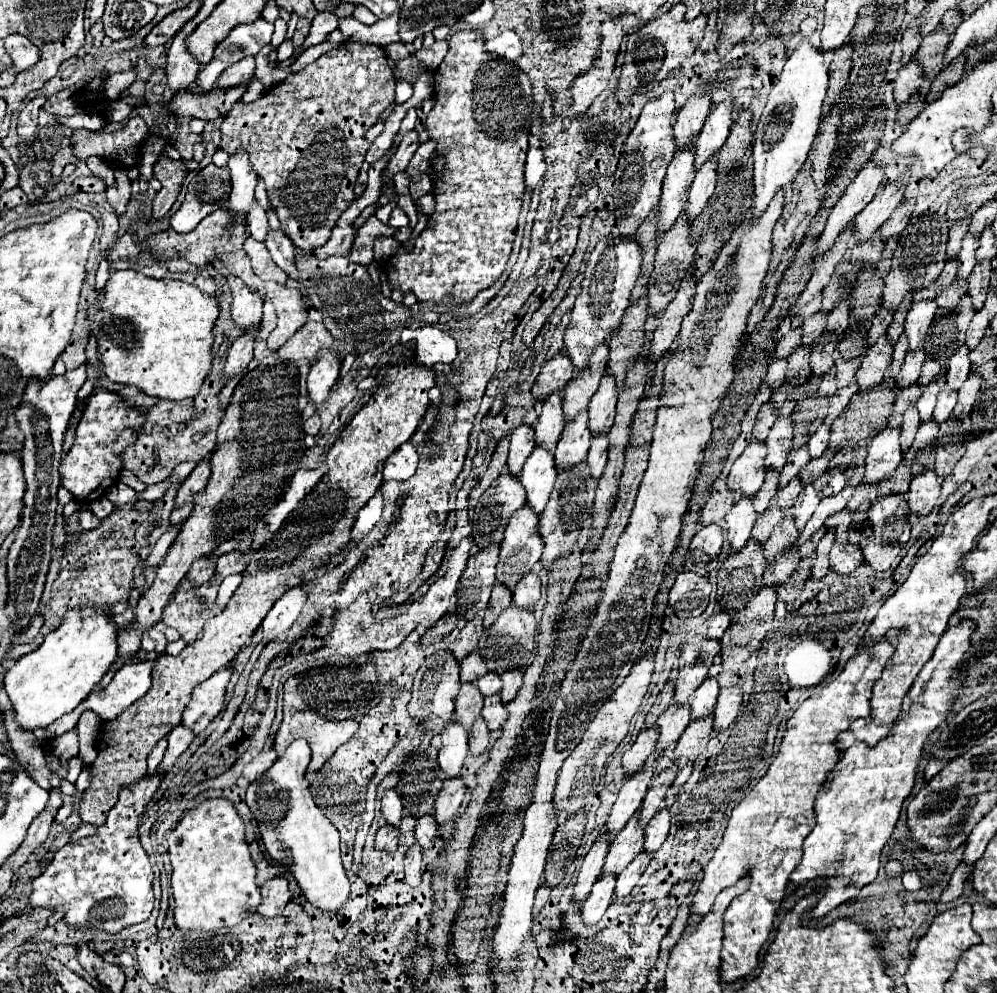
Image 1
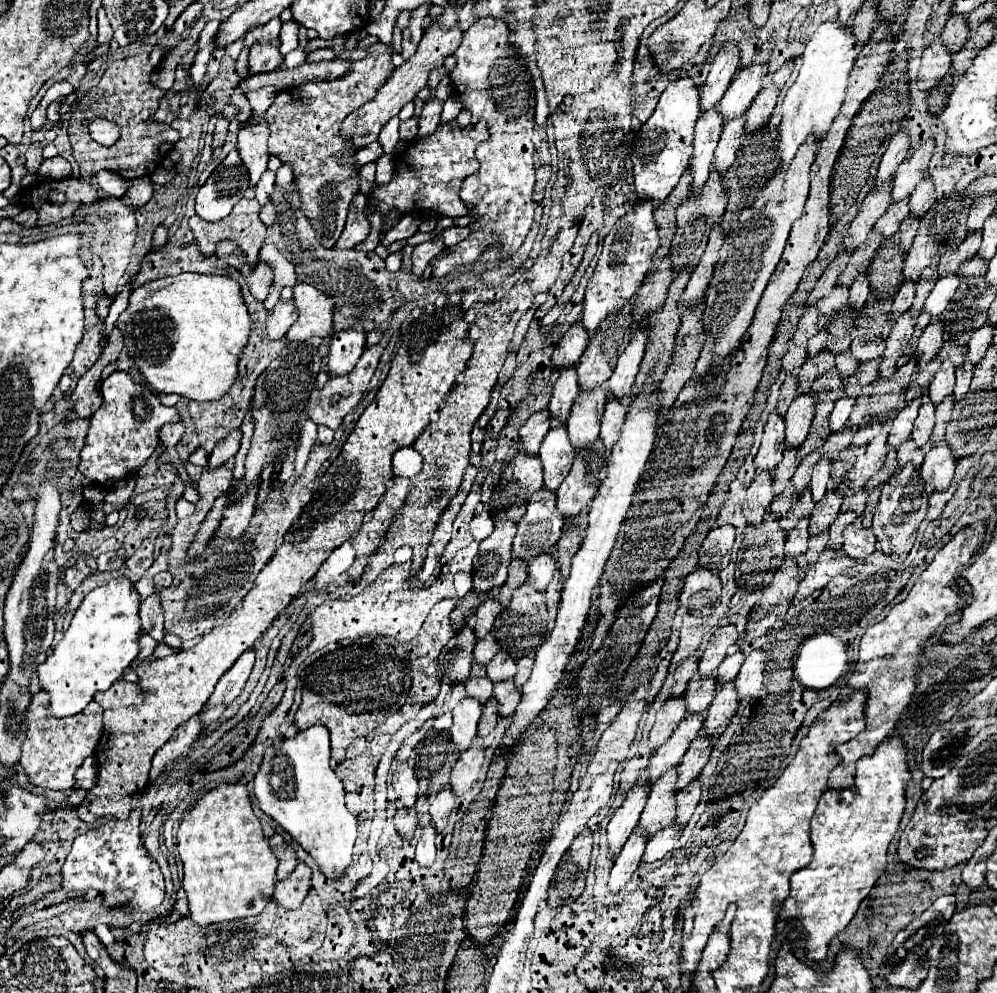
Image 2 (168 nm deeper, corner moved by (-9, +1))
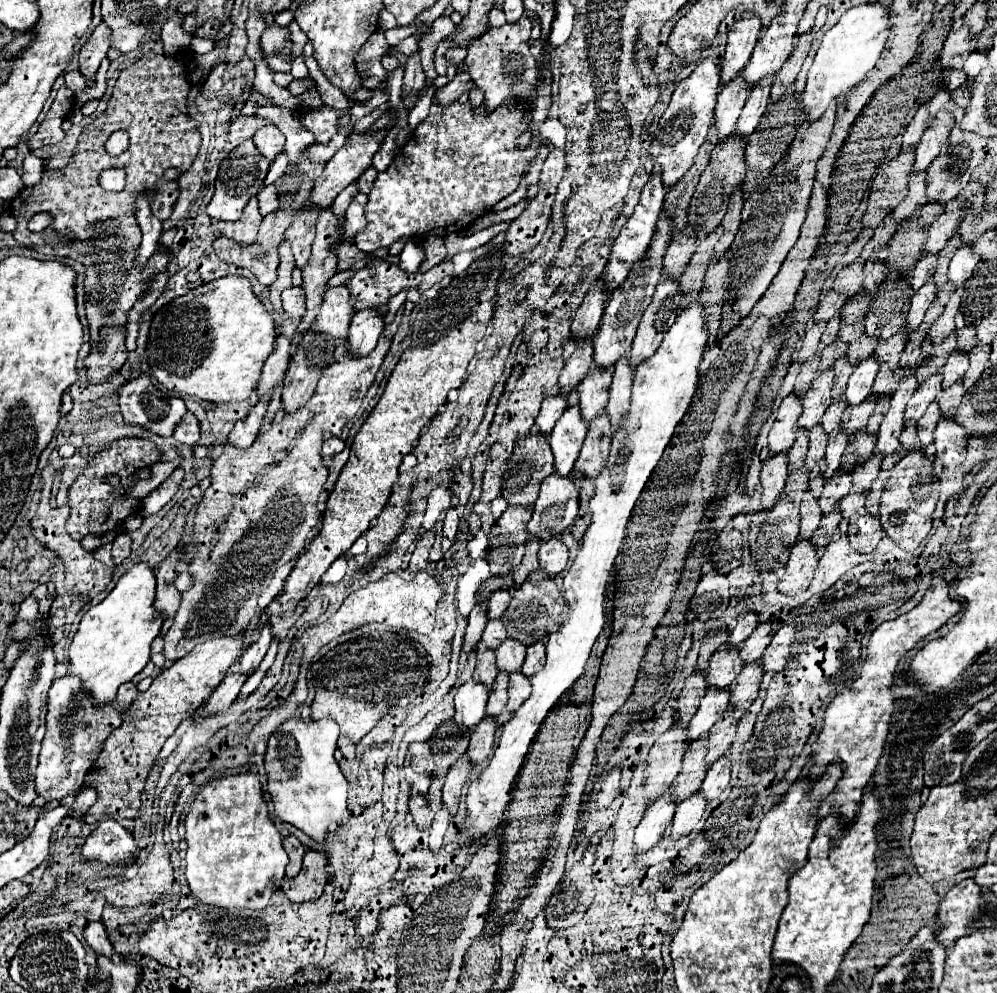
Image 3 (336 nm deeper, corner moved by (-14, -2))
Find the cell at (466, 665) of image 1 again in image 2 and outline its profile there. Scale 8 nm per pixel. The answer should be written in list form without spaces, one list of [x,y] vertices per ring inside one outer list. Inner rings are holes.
[[[486,635],[484,639],[480,639],[480,641],[476,643],[474,661],[476,661],[476,663],[482,663],[482,665],[488,665],[488,663],[494,659],[496,653],[498,653],[498,645],[496,645],[494,637],[492,637],[492,635]]]

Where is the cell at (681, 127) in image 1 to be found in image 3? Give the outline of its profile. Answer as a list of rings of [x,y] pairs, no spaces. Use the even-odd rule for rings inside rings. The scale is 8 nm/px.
[[[743,12],[735,18],[735,24],[729,30],[729,42],[725,56],[721,60],[721,86],[733,80],[747,64],[761,30],[761,18],[753,12]]]

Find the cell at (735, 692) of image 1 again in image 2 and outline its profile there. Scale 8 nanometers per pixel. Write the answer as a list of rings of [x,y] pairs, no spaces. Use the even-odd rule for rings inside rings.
[[[752,651],[746,661],[742,663],[742,669],[734,681],[740,701],[744,701],[748,695],[758,693],[762,689],[762,679],[766,671],[766,653],[764,651]]]

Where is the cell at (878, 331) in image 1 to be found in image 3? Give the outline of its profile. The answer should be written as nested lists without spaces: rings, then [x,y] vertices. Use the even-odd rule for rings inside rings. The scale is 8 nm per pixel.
[[[924,255],[915,266],[915,274],[911,278],[911,286],[913,290],[919,290],[929,278],[932,278],[937,266],[938,255]]]

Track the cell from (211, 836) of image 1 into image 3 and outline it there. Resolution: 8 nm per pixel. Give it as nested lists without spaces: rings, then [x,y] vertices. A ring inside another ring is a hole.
[[[237,774],[211,780],[203,786],[189,808],[185,818],[185,842],[187,842],[187,866],[185,878],[193,896],[203,904],[213,904],[223,910],[251,908],[263,910],[275,890],[281,888],[285,878],[285,866],[289,856],[281,846],[281,834],[269,818],[269,810],[263,798],[261,780],[257,774]]]

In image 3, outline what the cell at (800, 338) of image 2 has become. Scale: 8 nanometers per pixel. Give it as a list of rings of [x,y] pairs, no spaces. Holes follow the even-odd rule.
[[[833,289],[830,290],[823,298],[820,300],[819,306],[814,311],[813,321],[828,322],[837,312],[836,304],[838,301],[838,295],[844,295],[842,293],[838,293]]]

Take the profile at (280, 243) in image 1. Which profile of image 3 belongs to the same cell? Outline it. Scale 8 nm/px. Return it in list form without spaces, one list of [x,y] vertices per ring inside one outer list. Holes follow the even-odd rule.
[[[271,184],[271,186],[263,186],[263,188],[261,188],[261,192],[257,194],[257,198],[259,198],[259,210],[261,210],[261,214],[263,214],[263,216],[267,216],[269,212],[273,212],[273,210],[277,210],[277,208],[279,208],[277,190],[275,190],[275,186],[273,186],[273,184]]]

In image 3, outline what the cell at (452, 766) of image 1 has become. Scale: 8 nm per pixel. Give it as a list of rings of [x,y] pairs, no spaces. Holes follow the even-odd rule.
[[[471,678],[465,684],[461,684],[455,694],[457,720],[473,728],[485,716],[487,696],[489,696],[489,688],[485,684],[479,684],[479,680]]]

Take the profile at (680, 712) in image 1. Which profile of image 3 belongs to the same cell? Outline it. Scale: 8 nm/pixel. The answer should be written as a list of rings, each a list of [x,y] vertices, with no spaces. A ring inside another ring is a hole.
[[[723,644],[711,656],[707,682],[715,684],[717,688],[727,688],[741,672],[741,668],[743,668],[743,660],[739,658],[739,648],[727,648],[727,644]]]

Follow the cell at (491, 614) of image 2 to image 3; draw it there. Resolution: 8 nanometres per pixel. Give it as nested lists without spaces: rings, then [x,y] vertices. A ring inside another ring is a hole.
[[[495,590],[489,598],[489,618],[501,618],[509,602],[511,602],[509,590]]]

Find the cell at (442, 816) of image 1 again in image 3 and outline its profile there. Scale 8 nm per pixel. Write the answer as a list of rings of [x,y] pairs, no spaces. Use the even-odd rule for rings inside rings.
[[[485,716],[471,732],[471,742],[467,748],[467,756],[473,760],[473,764],[481,764],[489,758],[493,752],[493,738],[497,730],[497,718],[491,720],[491,716]]]

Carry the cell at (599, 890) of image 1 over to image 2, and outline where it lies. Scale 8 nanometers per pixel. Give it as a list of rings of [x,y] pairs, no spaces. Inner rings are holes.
[[[634,829],[634,833],[630,835],[630,839],[626,841],[626,845],[622,847],[620,855],[616,857],[614,861],[614,867],[610,871],[610,879],[608,879],[608,889],[612,893],[618,893],[626,883],[628,879],[632,877],[632,873],[638,869],[640,865],[640,857],[644,853],[644,847],[646,847],[646,833],[642,833],[640,829]]]

